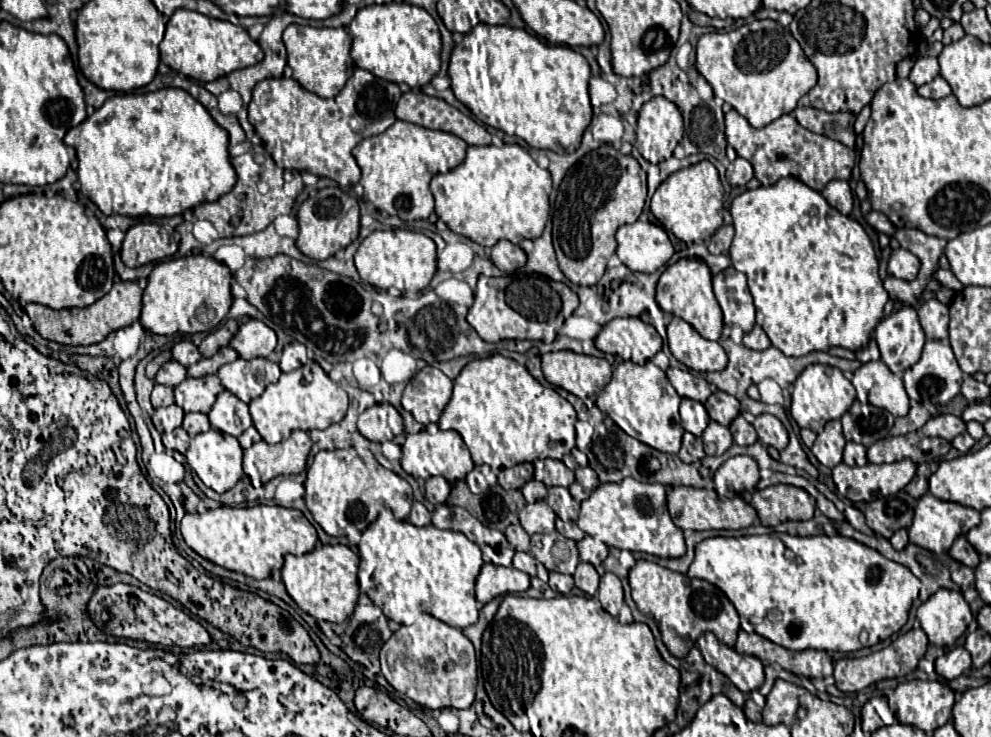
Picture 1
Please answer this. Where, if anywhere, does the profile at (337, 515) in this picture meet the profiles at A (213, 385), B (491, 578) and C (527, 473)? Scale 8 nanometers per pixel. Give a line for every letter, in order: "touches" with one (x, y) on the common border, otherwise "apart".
A: apart
B: apart
C: apart

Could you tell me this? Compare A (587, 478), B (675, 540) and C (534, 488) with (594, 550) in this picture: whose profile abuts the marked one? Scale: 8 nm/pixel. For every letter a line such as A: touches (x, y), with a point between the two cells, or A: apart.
A: apart
B: touches (599, 539)
C: apart

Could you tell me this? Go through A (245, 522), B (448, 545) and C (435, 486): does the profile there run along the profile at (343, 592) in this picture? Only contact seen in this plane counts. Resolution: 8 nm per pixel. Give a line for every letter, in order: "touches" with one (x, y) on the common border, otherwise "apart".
A: touches (297, 555)
B: touches (357, 572)
C: apart

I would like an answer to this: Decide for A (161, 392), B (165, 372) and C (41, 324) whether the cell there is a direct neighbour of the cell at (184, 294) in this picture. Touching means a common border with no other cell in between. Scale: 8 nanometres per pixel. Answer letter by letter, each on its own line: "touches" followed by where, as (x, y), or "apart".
A: apart
B: apart
C: touches (141, 305)

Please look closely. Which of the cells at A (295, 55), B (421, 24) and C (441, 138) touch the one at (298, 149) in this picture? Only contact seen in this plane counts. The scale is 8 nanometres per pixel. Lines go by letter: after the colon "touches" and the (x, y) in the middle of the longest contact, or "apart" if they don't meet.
A: touches (317, 94)
B: touches (378, 76)
C: touches (371, 136)

